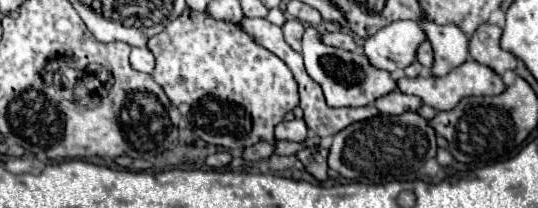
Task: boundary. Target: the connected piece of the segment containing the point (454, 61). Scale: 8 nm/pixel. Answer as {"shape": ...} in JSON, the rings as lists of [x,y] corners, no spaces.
{"shape":[[[423,18],[421,26],[435,52],[435,64],[431,68],[433,76],[445,76],[447,72],[461,66],[469,58],[469,52],[467,52],[469,38],[459,26],[455,24],[439,26],[427,18]]]}

